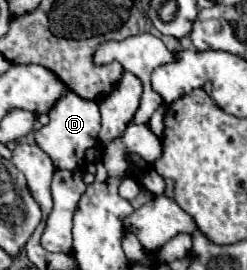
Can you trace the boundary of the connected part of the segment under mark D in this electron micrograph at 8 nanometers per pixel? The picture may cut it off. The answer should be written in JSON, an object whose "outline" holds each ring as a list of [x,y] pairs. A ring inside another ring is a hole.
{"outline":[[[68,93],[60,103],[48,113],[50,123],[36,129],[36,145],[52,159],[56,169],[82,169],[86,165],[86,151],[96,145],[96,135],[100,131],[100,111],[98,103],[80,99],[76,93]]]}

